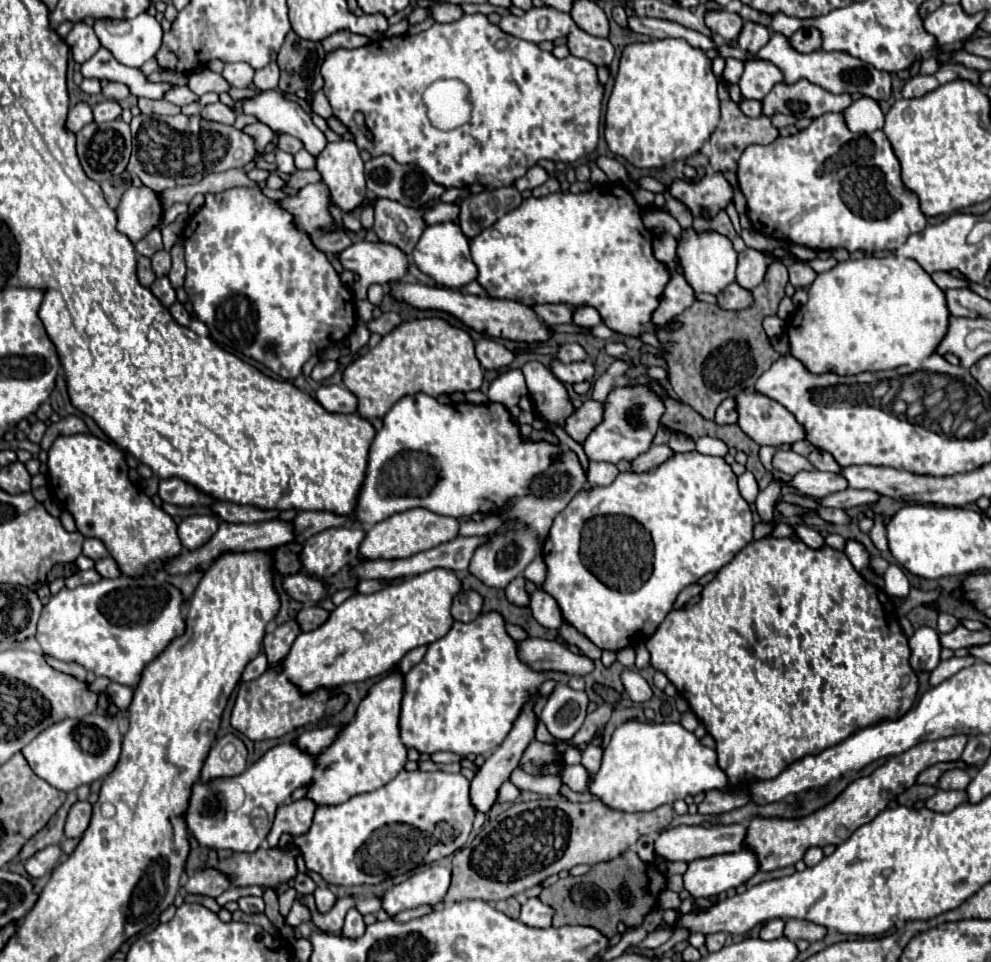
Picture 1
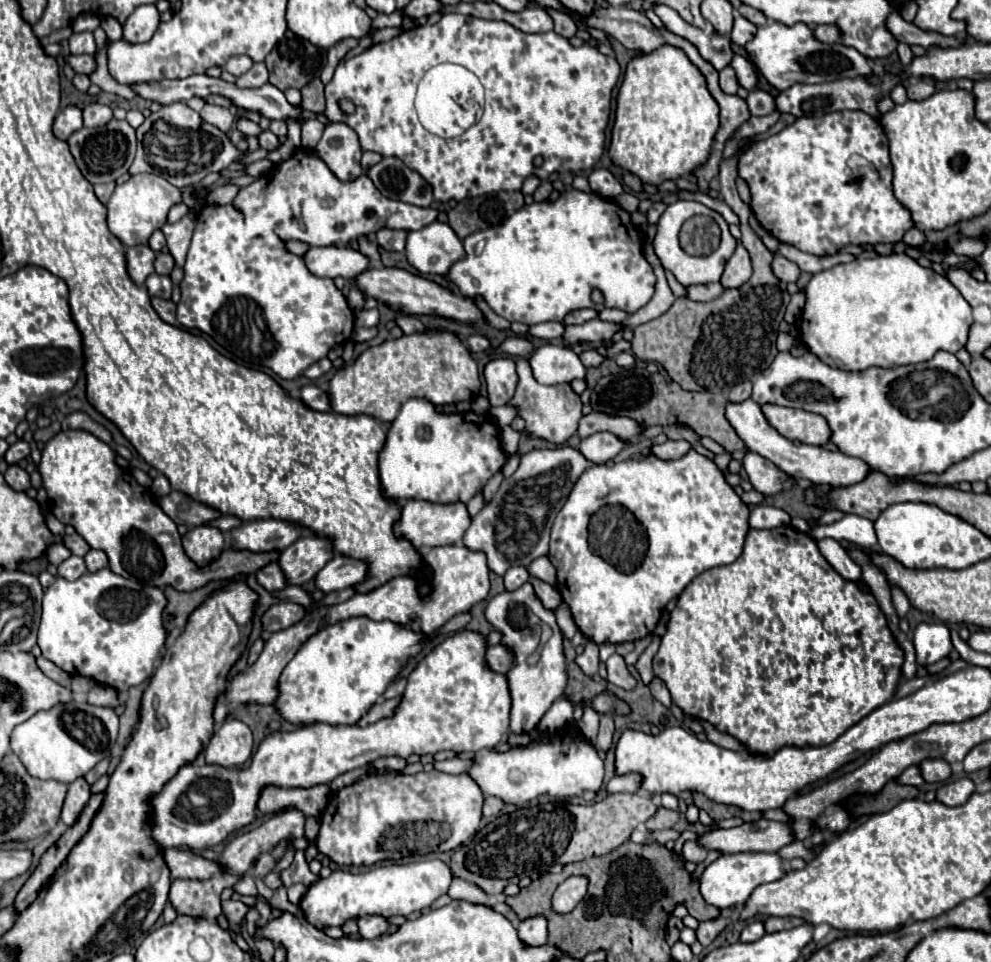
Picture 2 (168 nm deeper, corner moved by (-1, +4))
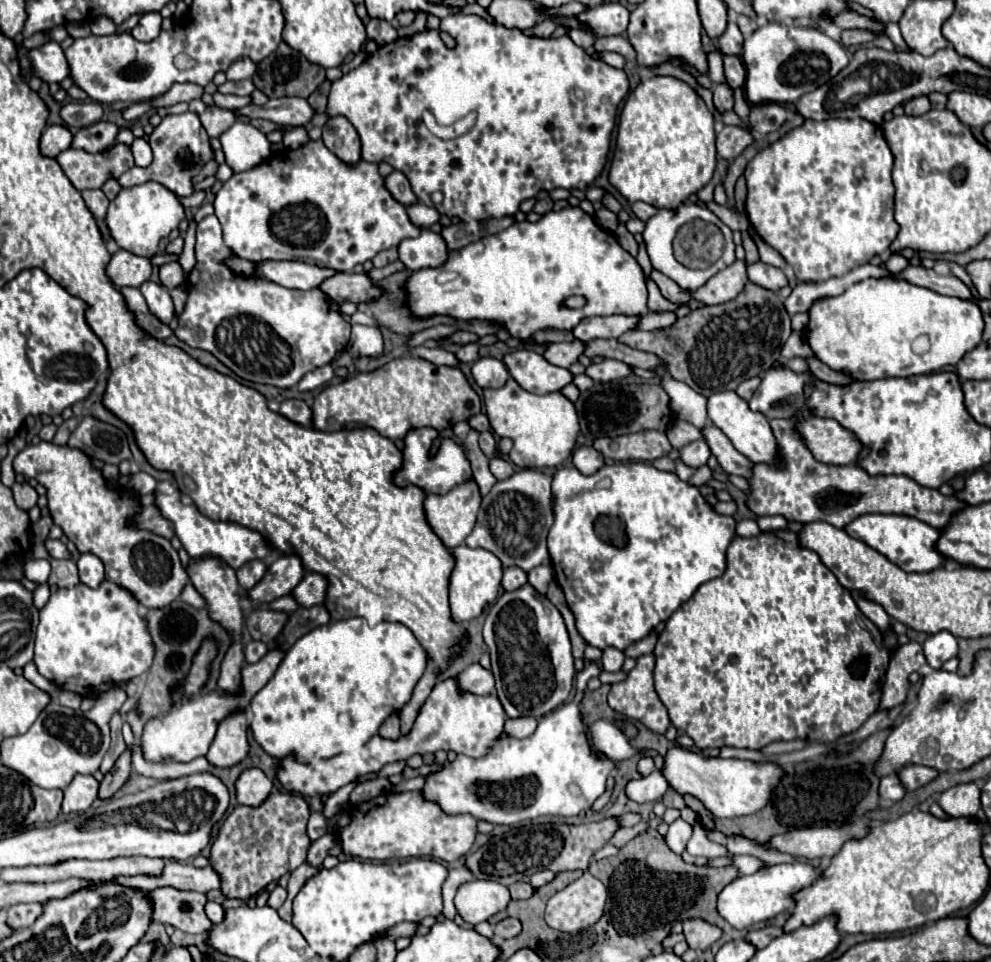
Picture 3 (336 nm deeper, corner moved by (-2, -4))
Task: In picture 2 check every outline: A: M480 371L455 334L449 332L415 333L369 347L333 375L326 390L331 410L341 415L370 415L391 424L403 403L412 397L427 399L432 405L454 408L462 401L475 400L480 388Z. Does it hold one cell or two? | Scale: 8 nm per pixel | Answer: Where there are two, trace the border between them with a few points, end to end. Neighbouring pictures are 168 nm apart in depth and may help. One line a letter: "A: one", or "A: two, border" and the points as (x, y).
A: one

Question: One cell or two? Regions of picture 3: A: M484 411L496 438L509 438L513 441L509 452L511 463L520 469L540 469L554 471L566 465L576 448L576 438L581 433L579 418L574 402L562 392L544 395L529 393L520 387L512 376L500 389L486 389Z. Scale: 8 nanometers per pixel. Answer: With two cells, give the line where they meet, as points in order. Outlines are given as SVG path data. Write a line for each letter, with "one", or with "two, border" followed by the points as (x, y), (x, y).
A: one

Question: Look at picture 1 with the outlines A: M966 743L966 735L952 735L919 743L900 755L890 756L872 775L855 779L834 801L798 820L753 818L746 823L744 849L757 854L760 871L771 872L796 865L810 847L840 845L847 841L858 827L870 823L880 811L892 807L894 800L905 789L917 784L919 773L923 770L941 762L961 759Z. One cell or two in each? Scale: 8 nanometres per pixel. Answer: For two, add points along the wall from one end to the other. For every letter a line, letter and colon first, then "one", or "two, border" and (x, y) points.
A: one

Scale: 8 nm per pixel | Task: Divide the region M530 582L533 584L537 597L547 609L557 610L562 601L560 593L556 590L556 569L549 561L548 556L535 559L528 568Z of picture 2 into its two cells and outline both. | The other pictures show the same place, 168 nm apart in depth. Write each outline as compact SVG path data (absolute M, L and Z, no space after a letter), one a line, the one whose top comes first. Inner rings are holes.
M548 556L539 557L535 559L528 568L529 576L542 579L545 583L549 583L554 588L557 585L556 569L549 561Z
M530 577L530 582L533 584L537 597L543 602L543 606L555 612L562 601L558 590L552 585L549 585L549 583L545 583L545 581L536 577Z

